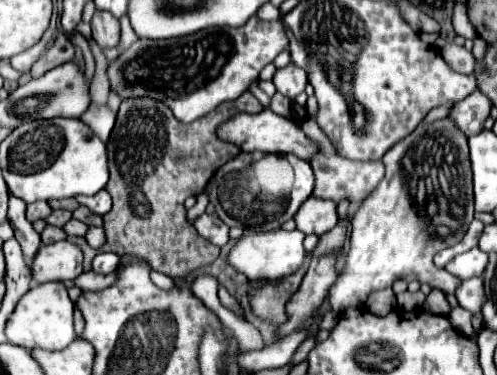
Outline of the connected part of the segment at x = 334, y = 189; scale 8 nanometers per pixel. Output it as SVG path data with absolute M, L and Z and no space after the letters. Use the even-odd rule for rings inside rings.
M314 119L303 120L301 126L303 126L305 134L309 134L309 138L319 142L319 146L321 146L321 154L317 154L317 158L313 158L313 162L311 162L313 172L315 172L315 190L313 190L313 194L317 198L333 198L335 202L339 202L341 198L347 198L349 202L359 202L369 192L375 190L375 186L381 182L381 178L385 174L385 166L383 166L381 160L369 160L369 162L347 160L347 158L337 154L333 142L327 138L327 134L319 128L319 124Z

